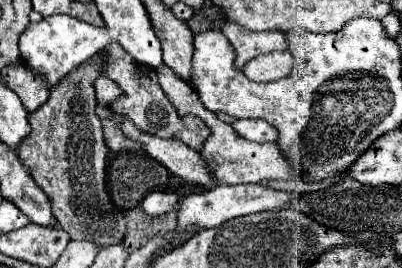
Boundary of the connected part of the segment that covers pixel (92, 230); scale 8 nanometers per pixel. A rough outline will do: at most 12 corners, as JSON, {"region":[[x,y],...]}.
{"region":[[96,53],[30,113],[20,161],[70,239],[124,241]]}

